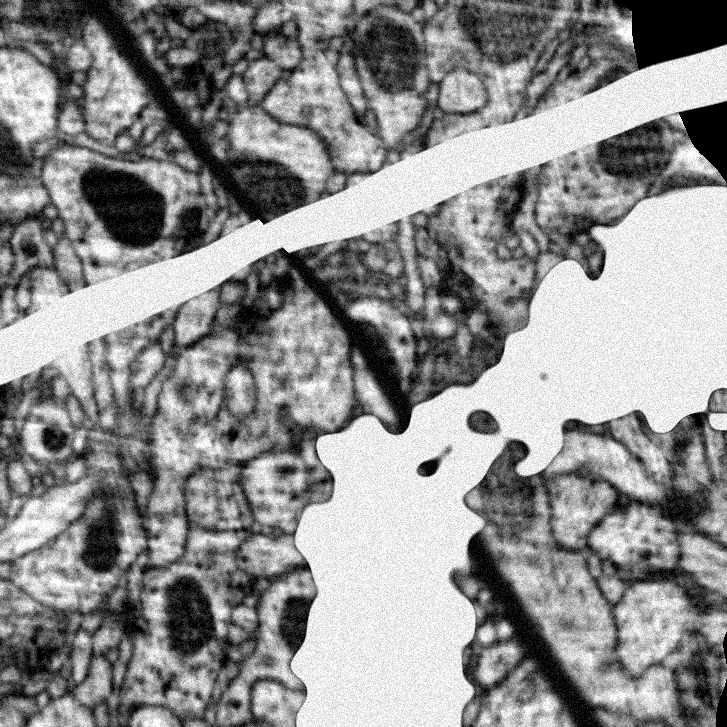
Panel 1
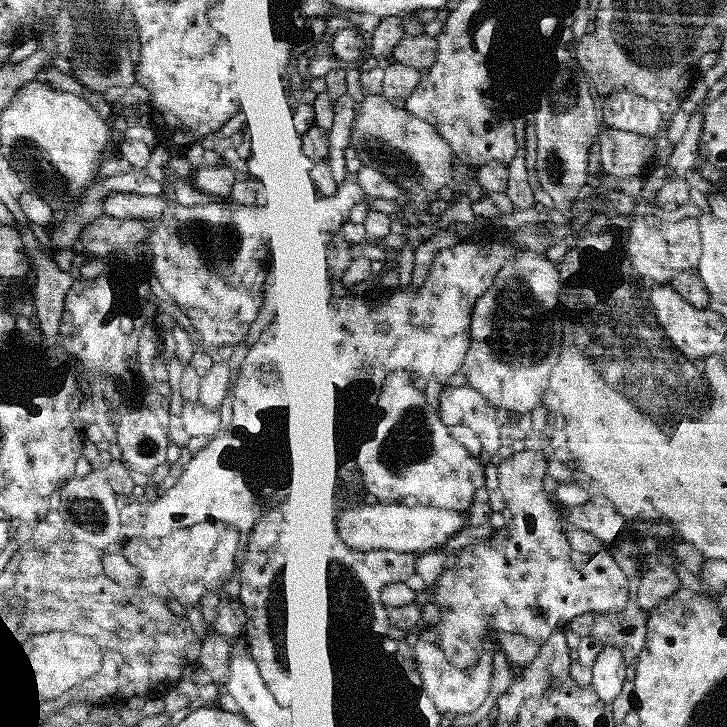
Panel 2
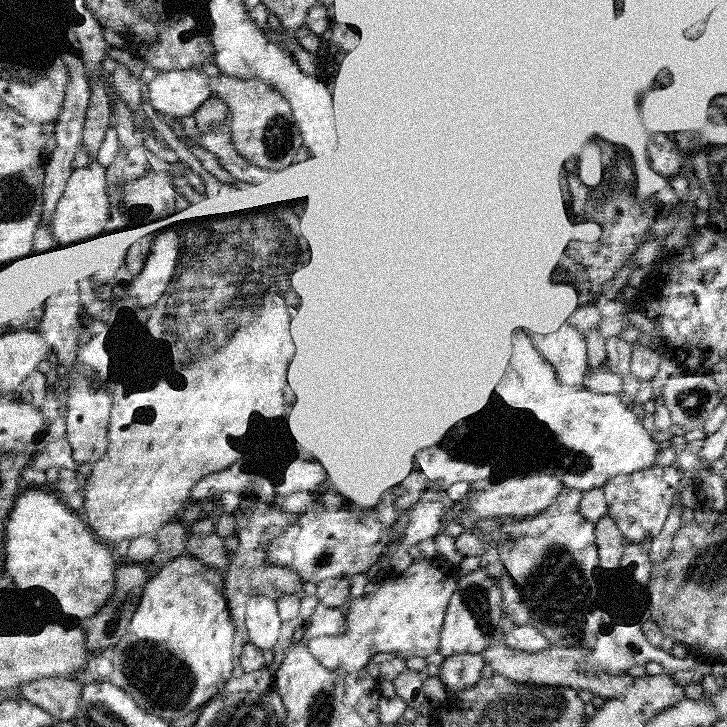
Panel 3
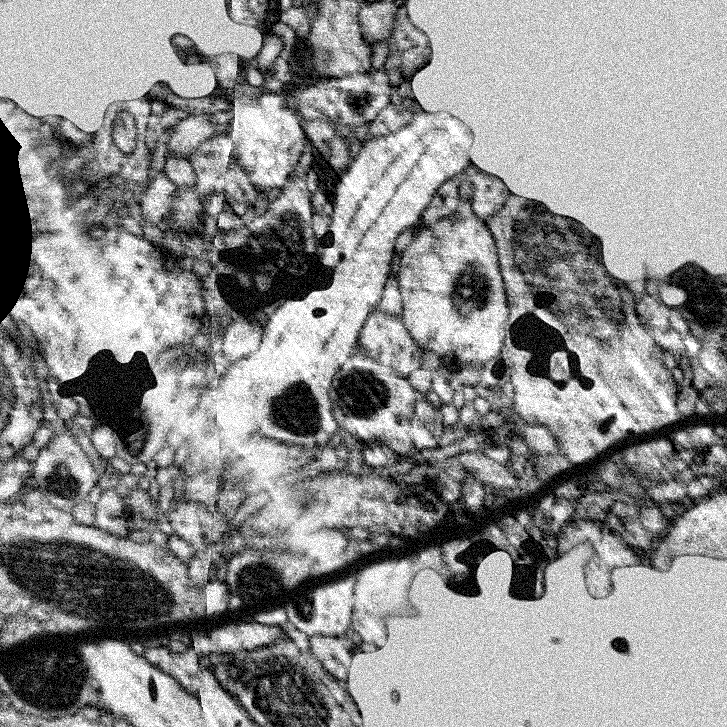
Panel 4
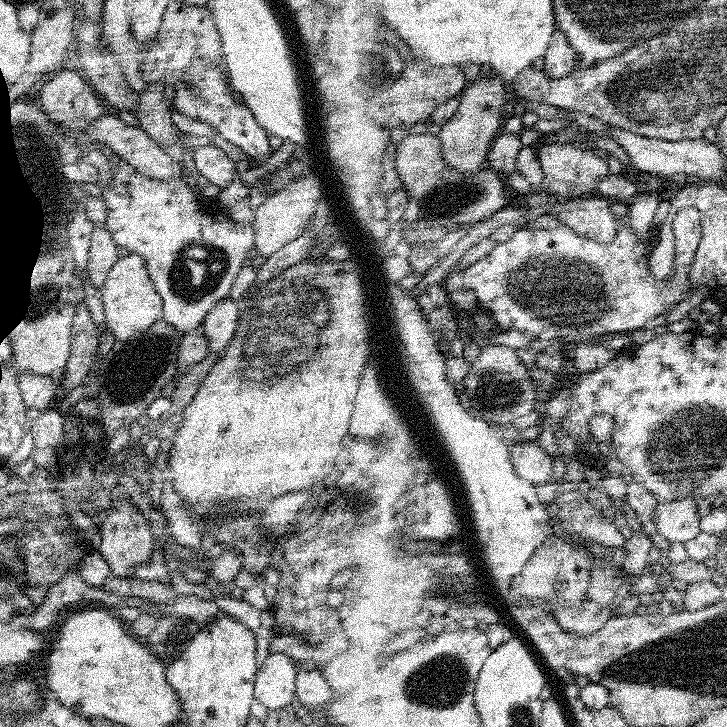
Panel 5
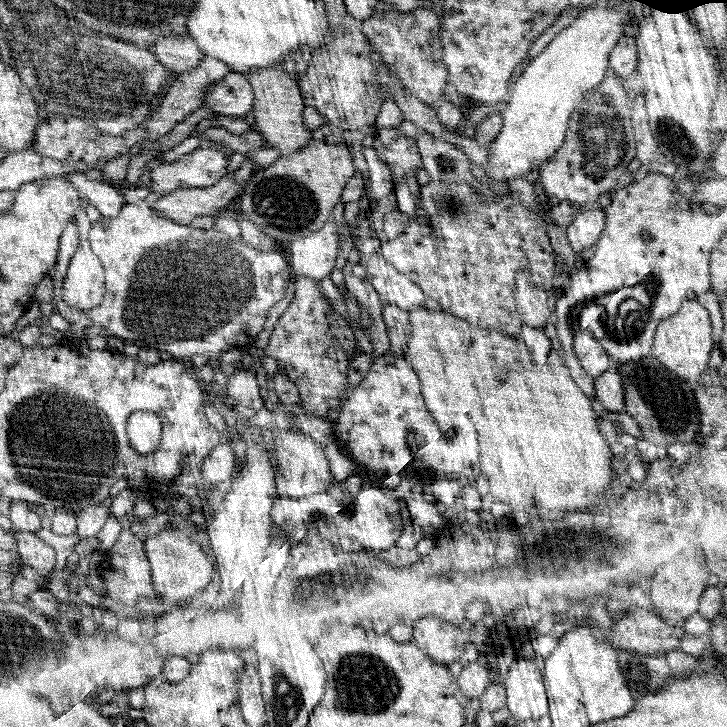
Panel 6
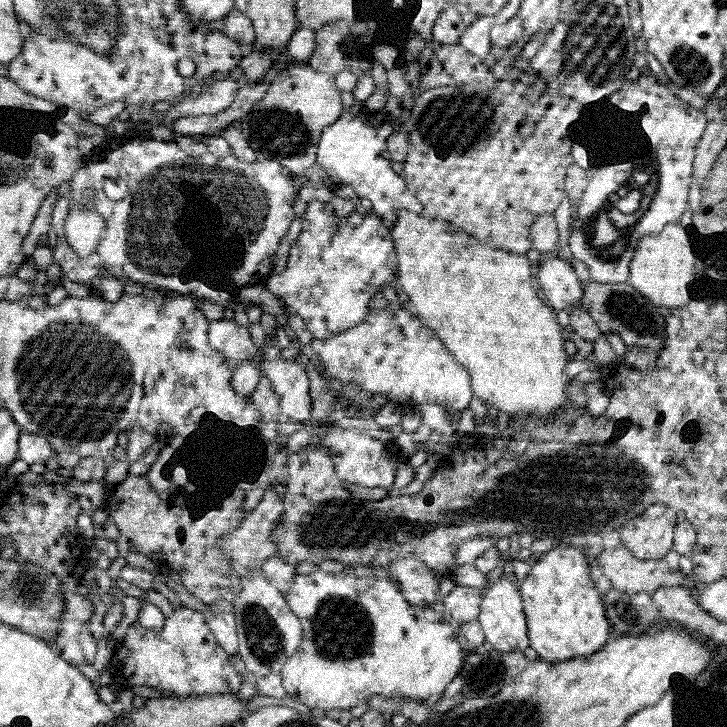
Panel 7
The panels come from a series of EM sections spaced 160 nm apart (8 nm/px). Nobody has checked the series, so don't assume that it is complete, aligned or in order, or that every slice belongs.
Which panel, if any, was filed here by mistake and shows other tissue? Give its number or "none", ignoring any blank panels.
none

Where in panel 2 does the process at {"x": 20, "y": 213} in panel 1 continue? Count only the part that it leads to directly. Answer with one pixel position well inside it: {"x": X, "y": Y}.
{"x": 106, "y": 234}

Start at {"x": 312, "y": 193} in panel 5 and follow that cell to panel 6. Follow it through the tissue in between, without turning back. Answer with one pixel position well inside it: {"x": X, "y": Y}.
{"x": 533, "y": 305}

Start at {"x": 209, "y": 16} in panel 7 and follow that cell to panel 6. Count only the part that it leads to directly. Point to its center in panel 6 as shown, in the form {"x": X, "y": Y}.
{"x": 186, "y": 95}

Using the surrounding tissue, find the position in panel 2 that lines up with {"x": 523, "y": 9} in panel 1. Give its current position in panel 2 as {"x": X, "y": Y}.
{"x": 674, "y": 19}

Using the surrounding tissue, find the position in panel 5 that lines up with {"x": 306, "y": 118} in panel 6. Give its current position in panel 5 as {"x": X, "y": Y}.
{"x": 449, "y": 110}

